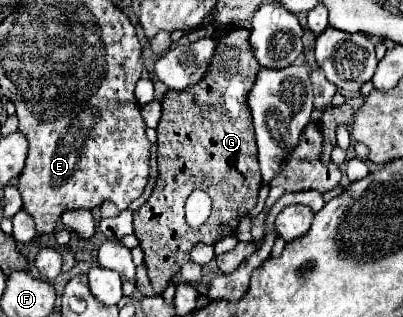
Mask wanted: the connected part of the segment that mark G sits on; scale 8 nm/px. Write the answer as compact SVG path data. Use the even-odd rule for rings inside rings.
M232 28L216 42L206 76L182 92L168 90L162 98L162 118L156 126L158 178L150 198L134 212L134 236L144 250L144 266L156 294L162 294L172 274L190 260L194 244L216 244L226 236L236 236L240 220L258 202L262 176L246 100L260 64L250 50L248 36L250 30ZM198 188L212 198L212 214L202 228L194 230L184 220L184 204Z

